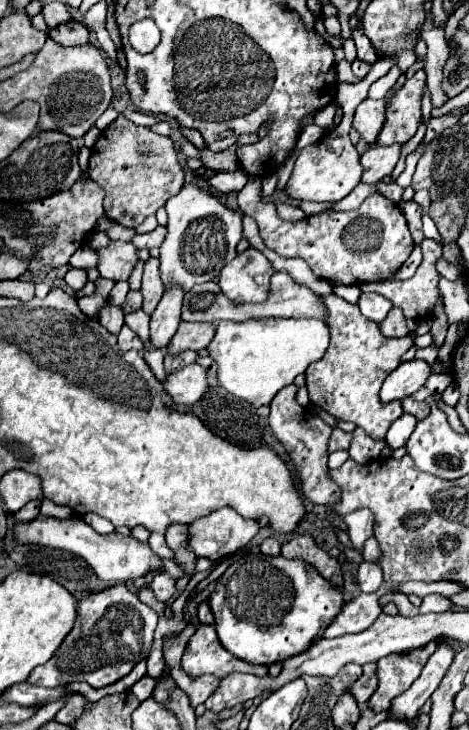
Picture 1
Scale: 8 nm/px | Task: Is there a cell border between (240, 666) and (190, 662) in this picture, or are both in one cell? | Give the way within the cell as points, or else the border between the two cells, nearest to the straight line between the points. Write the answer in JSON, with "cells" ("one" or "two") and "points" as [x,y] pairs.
{"cells":"one","points":[[231,664]]}

